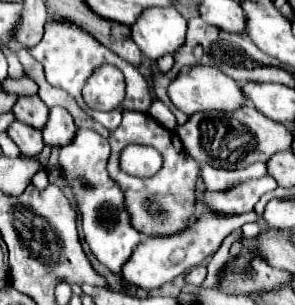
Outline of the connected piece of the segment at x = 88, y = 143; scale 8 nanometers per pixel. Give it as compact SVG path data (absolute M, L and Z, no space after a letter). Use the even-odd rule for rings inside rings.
M78 129L72 143L60 149L60 169L62 169L62 175L74 187L78 209L82 213L86 243L90 245L98 261L102 261L110 271L120 273L124 263L130 259L132 251L140 245L142 237L130 225L130 217L124 209L124 197L120 187L112 183L108 177L108 171L106 171L108 155L110 155L110 145L102 135L90 129ZM82 181L86 181L88 185L84 187Z

